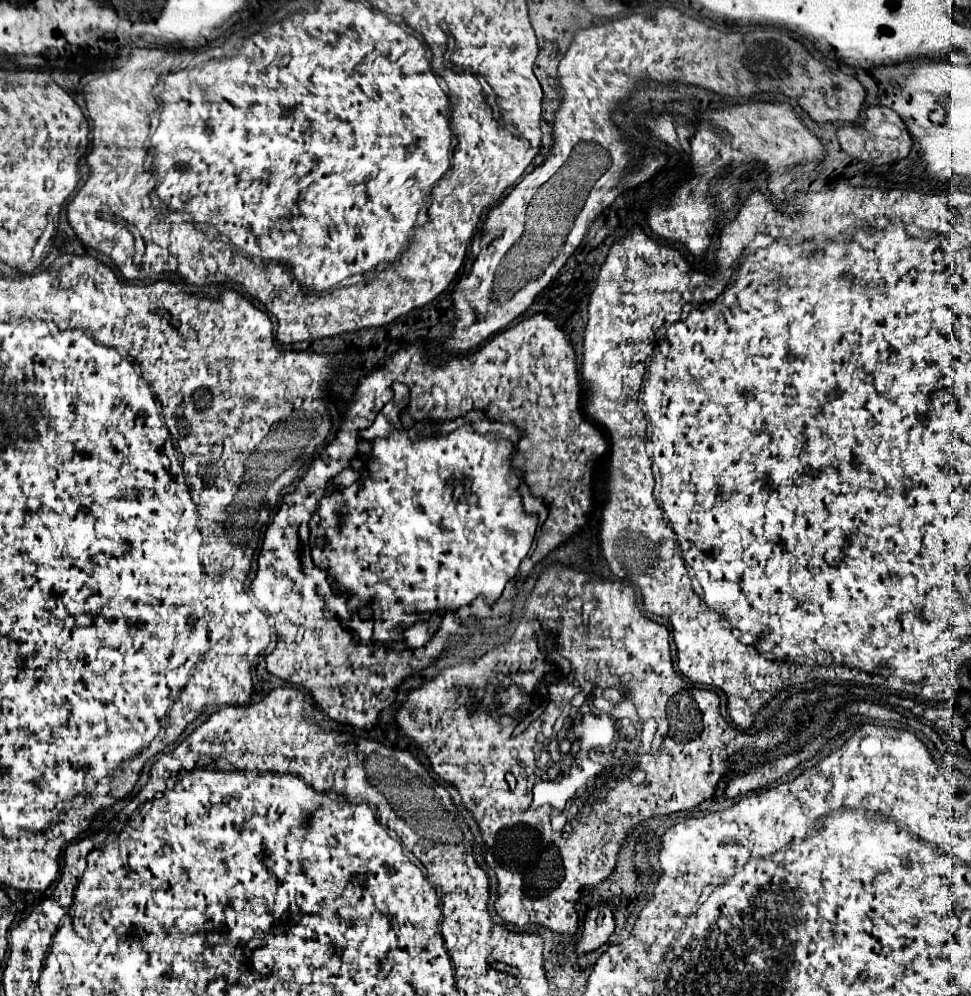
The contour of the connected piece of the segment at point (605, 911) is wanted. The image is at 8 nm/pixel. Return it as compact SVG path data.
M602 903L596 909L586 913L582 937L576 943L576 955L596 951L600 945L604 945L610 939L612 933L614 933L614 917L610 907Z

